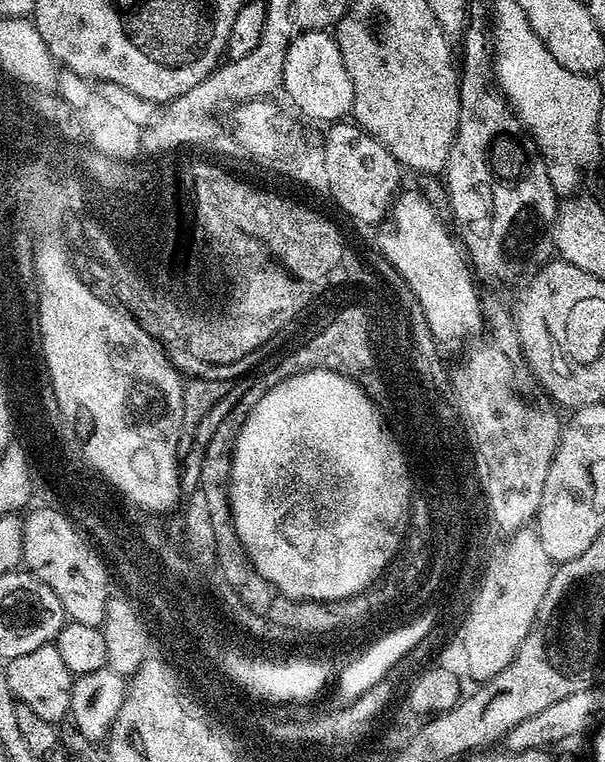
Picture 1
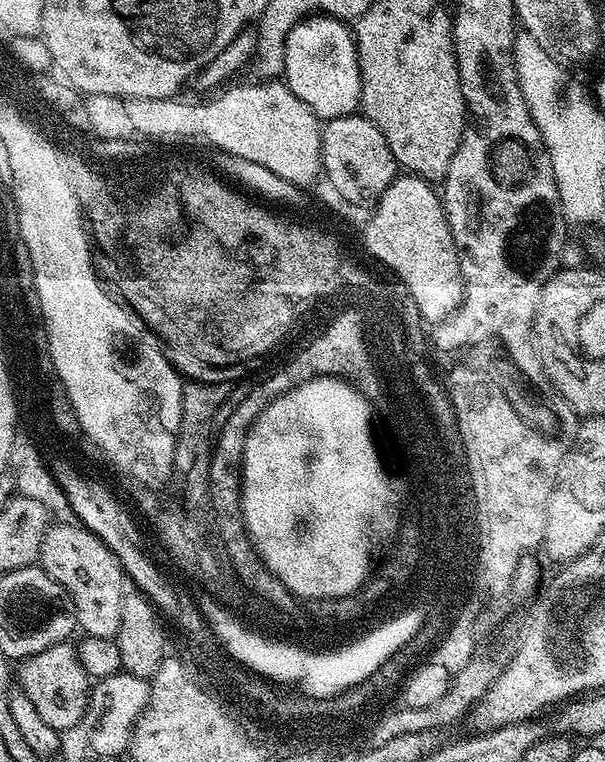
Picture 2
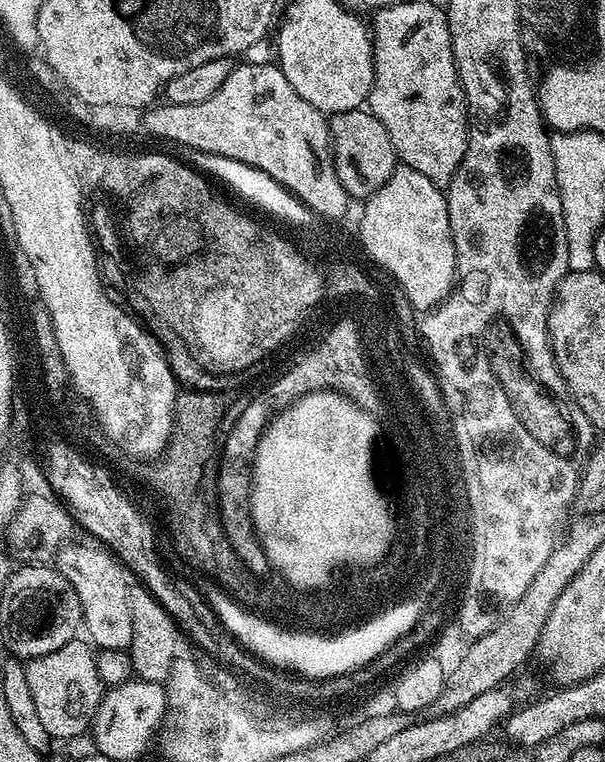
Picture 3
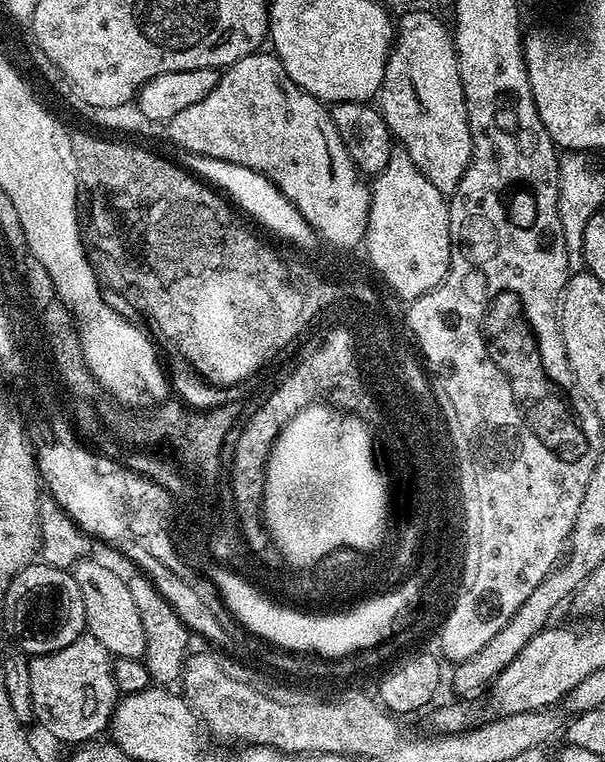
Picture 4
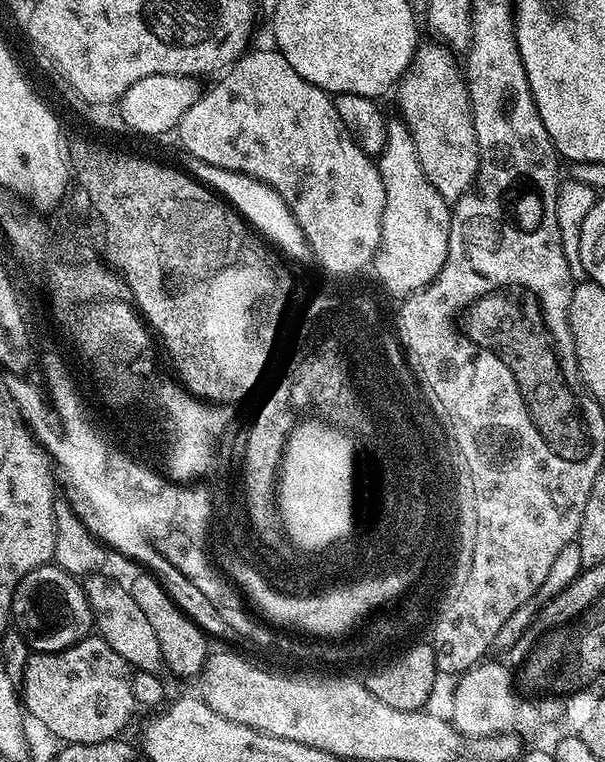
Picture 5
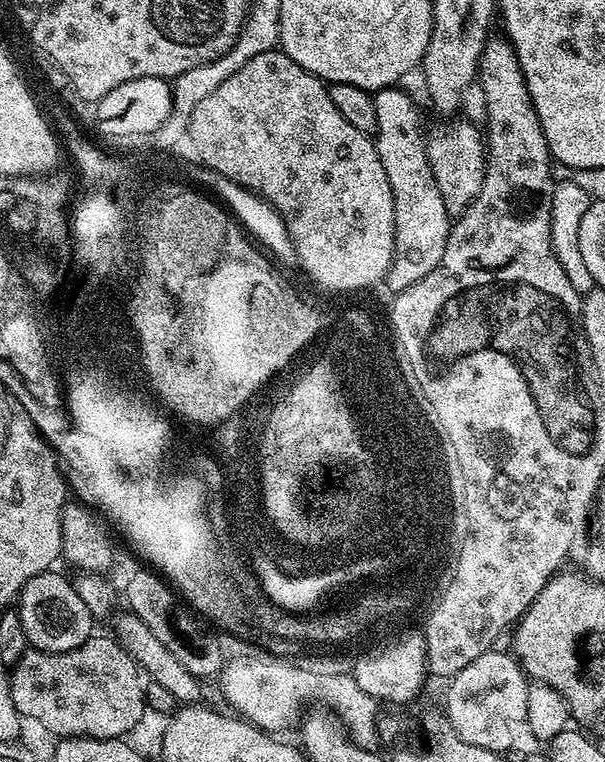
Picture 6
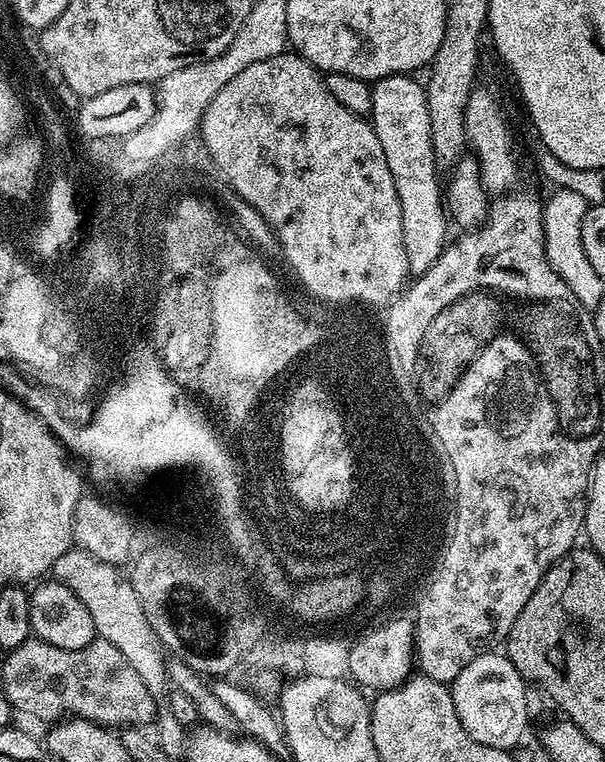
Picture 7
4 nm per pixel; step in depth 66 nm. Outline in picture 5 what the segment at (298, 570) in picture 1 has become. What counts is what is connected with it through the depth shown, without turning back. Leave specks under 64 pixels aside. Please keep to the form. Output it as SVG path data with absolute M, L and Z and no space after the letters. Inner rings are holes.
M319 423L296 425L284 445L276 486L283 532L304 552L319 552L328 540L344 536L348 532L348 508L352 508L353 441L343 431Z

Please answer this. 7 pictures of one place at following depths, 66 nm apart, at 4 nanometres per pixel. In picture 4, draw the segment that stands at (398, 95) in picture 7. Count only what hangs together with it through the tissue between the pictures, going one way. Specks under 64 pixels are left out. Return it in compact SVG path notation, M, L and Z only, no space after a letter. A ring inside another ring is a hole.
M393 147L390 162L386 162L384 169L374 177L370 184L372 201L368 211L368 229L364 235L363 247L368 248L368 260L372 263L371 271L390 282L391 291L401 301L411 302L417 300L422 294L432 292L446 278L450 266L450 214L448 213L448 200L414 166L414 158L406 154L402 147Z

